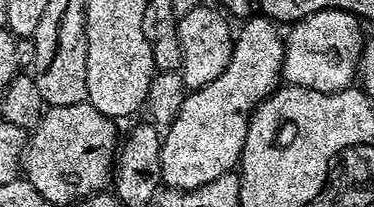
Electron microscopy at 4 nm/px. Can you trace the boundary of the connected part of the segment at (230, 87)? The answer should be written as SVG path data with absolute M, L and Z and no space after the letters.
M251 17L244 23L235 35L235 48L225 73L201 90L191 91L181 113L162 136L159 156L163 183L168 188L196 191L209 181L217 181L217 177L232 174L243 158L249 116L280 86L284 36L275 32L276 24L266 17Z

